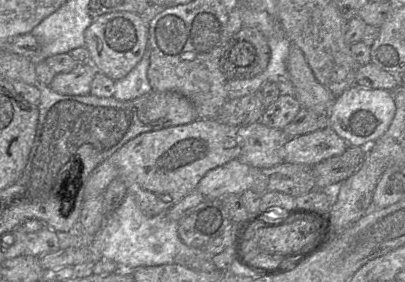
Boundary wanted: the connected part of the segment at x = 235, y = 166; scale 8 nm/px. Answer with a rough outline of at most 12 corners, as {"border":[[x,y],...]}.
{"border":[[233,159],[210,170],[195,190],[206,199],[241,195],[261,169]]}

